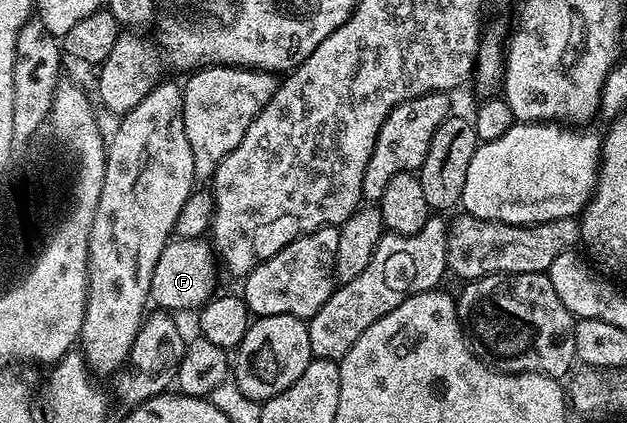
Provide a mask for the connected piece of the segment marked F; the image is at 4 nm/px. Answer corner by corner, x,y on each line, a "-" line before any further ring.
181,237
169,241
162,255
158,255
158,267
154,271
152,280
151,304
156,305
155,308
160,311
199,310
200,306
211,301
217,292
216,265
218,269
217,254
207,240
198,237

